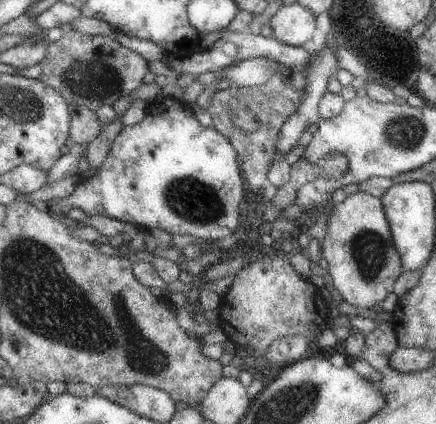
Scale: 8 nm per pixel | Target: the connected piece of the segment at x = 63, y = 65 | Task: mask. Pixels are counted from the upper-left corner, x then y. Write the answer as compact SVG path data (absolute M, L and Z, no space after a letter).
M66 30L57 42L50 41L46 56L39 64L38 82L58 92L70 107L88 108L90 112L104 105L112 106L135 93L149 72L147 61L140 54L125 48L112 36L86 35L74 30Z

